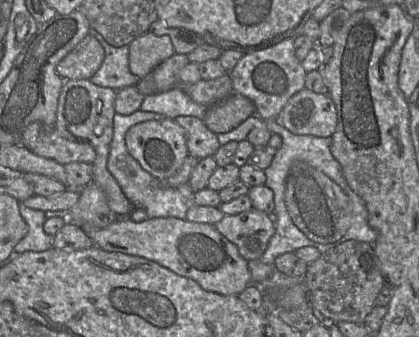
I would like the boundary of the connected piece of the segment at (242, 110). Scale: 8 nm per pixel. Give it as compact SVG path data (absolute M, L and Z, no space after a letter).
M233 93L209 107L202 120L213 133L223 134L237 128L253 115L256 115L254 103L243 95Z

